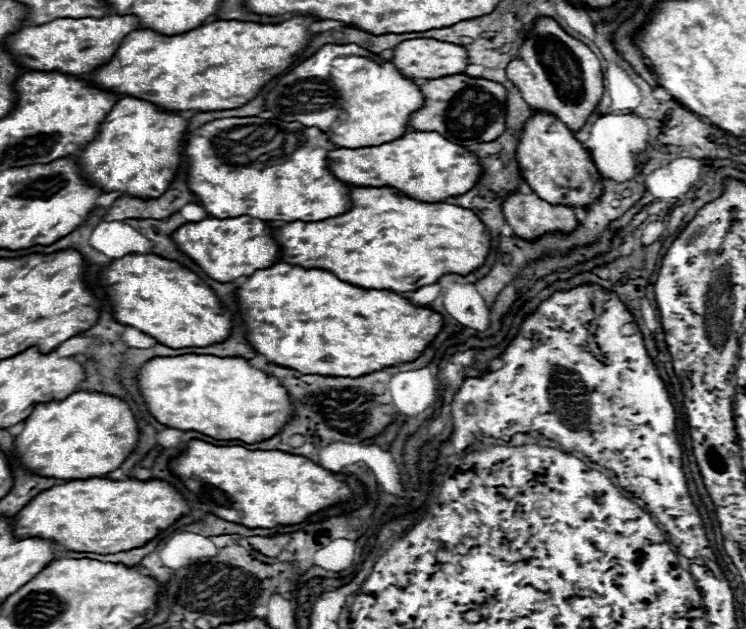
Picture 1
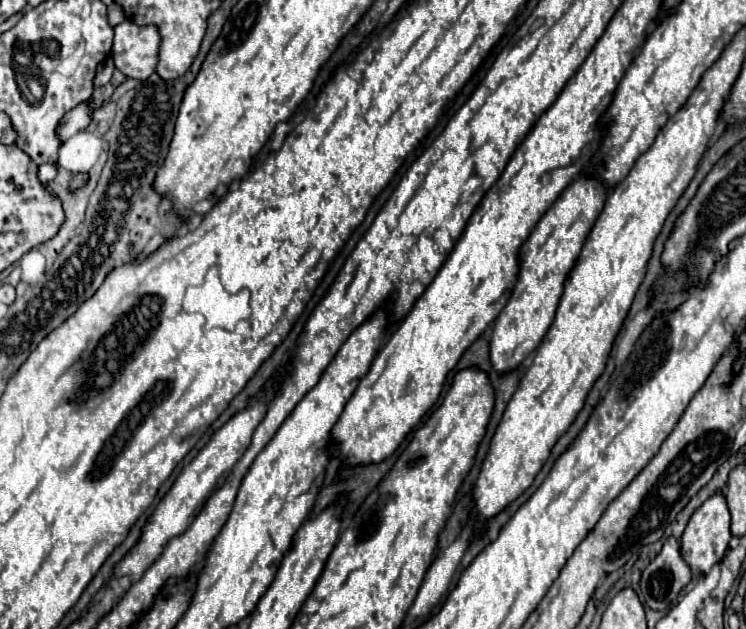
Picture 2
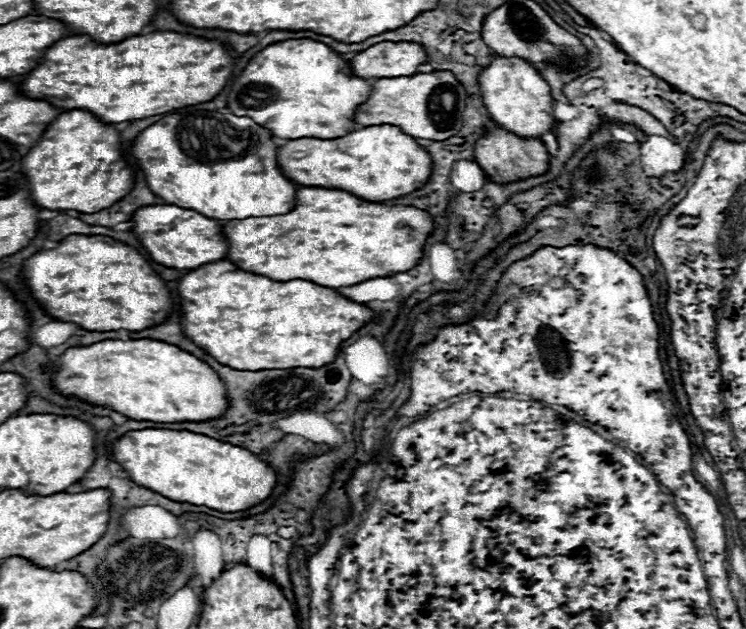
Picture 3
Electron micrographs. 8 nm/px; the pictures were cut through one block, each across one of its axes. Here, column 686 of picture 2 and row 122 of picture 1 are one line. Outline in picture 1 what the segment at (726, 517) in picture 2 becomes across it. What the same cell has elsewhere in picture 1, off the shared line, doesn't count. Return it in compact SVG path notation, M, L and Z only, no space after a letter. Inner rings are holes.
M532 110L532 116L524 124L524 130L518 138L516 158L528 186L550 204L588 206L594 204L602 194L600 172L594 166L590 152L576 140L574 132L550 112Z

